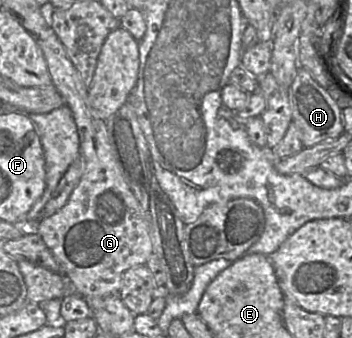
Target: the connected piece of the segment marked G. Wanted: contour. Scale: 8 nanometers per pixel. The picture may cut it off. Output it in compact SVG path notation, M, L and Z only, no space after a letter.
M50 26L37 39L52 83L72 112L79 134L80 153L85 158L85 170L67 203L55 214L41 217L36 223L36 232L60 265L63 276L71 284L75 294L86 300L118 294L124 273L133 267L145 264L153 252L149 221L145 218L144 211L123 177L116 159L116 151L107 132L106 119L101 118L93 108L88 90L78 70L69 59L63 43Z

